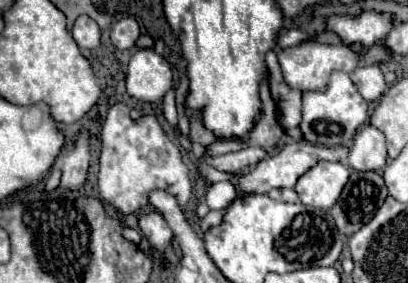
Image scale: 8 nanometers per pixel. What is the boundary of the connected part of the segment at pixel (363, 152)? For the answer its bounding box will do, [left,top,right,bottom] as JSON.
[349,124,387,172]

